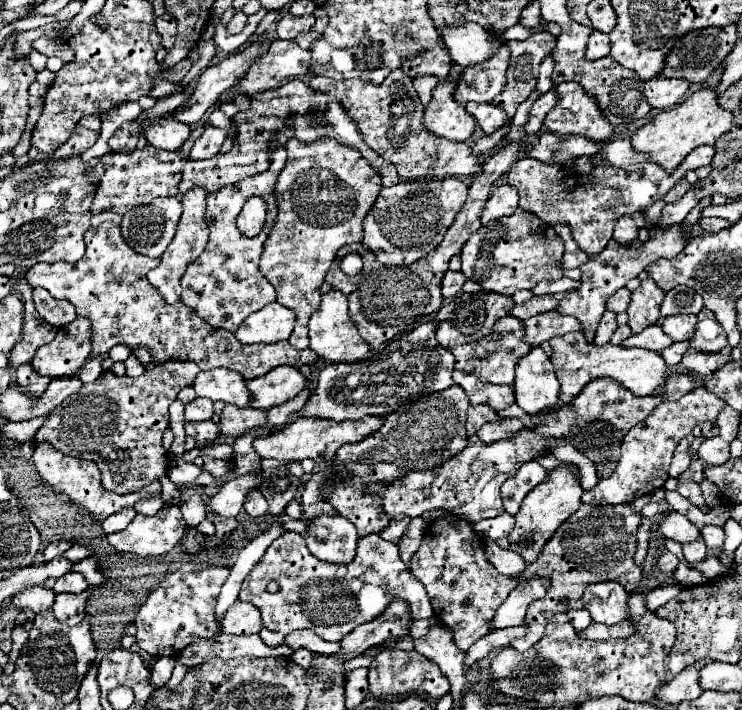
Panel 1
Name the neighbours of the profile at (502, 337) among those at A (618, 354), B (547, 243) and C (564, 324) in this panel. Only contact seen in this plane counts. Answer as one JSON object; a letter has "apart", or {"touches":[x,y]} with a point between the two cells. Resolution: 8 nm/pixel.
{"A":"apart","B":"apart","C":{"touches":[525,335]}}

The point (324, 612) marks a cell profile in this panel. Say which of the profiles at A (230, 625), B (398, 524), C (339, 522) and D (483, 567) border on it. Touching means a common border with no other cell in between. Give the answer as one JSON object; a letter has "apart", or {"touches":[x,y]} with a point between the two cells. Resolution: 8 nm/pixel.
{"A":{"touches":[256,607]},"B":{"touches":[386,540]},"C":{"touches":[327,561]},"D":{"touches":[423,588]}}

